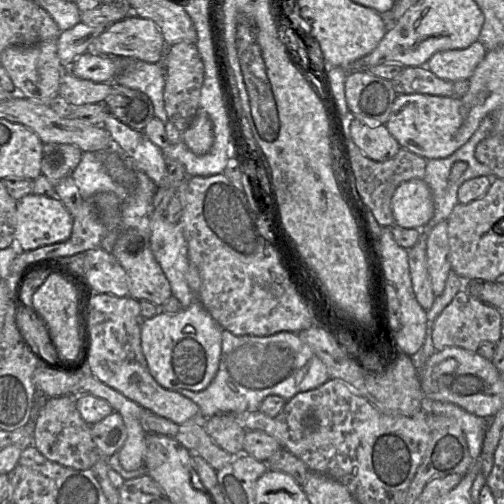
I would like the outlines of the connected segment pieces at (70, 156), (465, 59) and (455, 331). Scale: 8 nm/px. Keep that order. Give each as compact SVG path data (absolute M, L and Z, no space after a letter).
M43 144L41 175L55 187L63 178L72 174L80 163L82 153L78 147L71 144Z
M478 40L465 49L437 52L429 59L426 66L437 77L452 83L469 80L487 52Z
M464 287L437 316L432 330L433 346L436 351L446 347L460 347L477 352L483 342L497 343L500 340L502 322L501 313L497 308L475 298Z

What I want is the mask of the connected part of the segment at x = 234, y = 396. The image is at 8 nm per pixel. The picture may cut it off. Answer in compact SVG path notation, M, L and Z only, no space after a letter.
M222 330L219 367L208 387L200 392L176 391L198 405L200 408L200 420L203 420L222 413L242 413L259 410L261 402L269 395L277 395L288 401L298 393L318 388L329 379L331 377L325 364L301 340L297 333L283 331L270 336L237 336L227 330Z

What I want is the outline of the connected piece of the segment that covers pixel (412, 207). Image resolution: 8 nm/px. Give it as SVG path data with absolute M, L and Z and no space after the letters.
M417 178L396 188L391 207L395 225L402 228L422 229L434 214L431 191L423 179Z

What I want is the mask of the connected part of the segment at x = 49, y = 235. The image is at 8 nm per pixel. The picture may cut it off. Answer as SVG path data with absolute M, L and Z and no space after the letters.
M30 193L16 203L14 244L19 251L30 251L69 239L73 217L57 197Z

